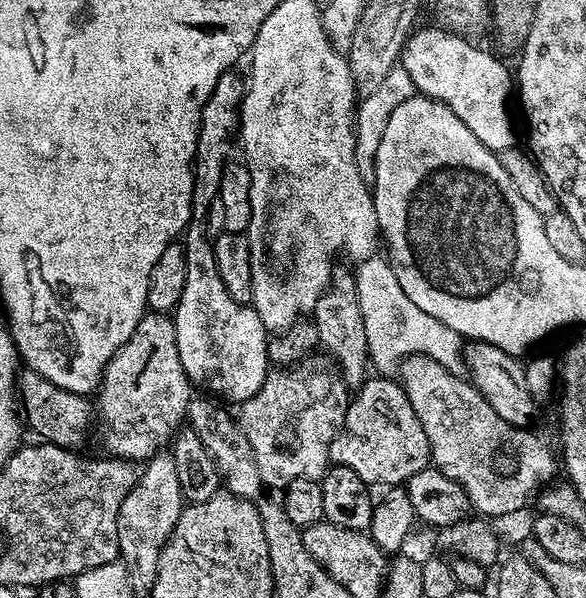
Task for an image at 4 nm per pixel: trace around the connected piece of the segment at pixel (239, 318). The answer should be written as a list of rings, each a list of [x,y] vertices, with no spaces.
[[[228,72],[217,80],[203,109],[195,153],[191,221],[185,231],[185,288],[173,311],[177,356],[181,356],[181,368],[185,368],[192,387],[199,389],[200,386],[203,389],[200,391],[220,394],[215,396],[228,398],[223,400],[234,404],[252,398],[267,378],[269,331],[254,305],[233,300],[233,296],[225,292],[225,284],[217,272],[217,260],[213,256],[213,238],[207,232],[204,219],[213,200],[219,197],[221,172],[229,158],[227,153],[231,150],[231,141],[236,141],[239,132],[239,107],[243,104],[244,93],[244,79],[239,79],[235,72]]]

